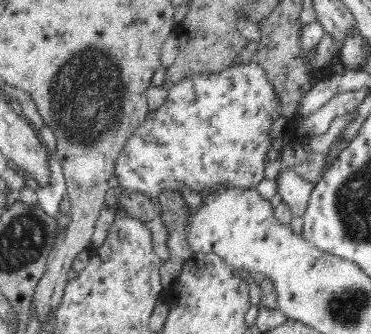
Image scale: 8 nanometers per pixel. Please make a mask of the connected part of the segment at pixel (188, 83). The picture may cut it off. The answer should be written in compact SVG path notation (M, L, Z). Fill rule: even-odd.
M255 62L228 64L220 72L204 72L178 79L169 83L165 103L148 112L145 121L127 140L117 165L114 165L114 175L122 188L140 194L145 200L156 199L163 191L182 194L185 187L201 196L225 187L256 189L265 177L265 157L272 140L269 129L278 117L281 117L281 102L277 92L267 80L265 70Z

